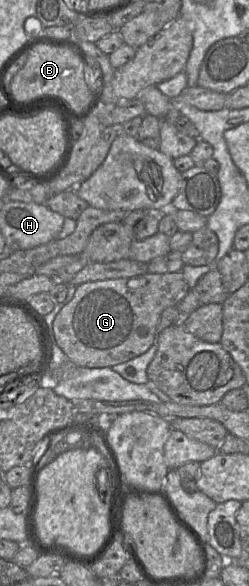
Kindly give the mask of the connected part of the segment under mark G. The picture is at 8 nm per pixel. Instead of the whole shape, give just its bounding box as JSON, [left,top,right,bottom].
[52,272,190,368]

